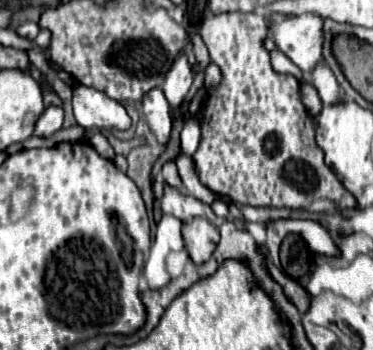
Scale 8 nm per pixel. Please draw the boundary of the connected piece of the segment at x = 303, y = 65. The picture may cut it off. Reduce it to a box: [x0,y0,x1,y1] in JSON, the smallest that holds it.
[267,16,323,72]

